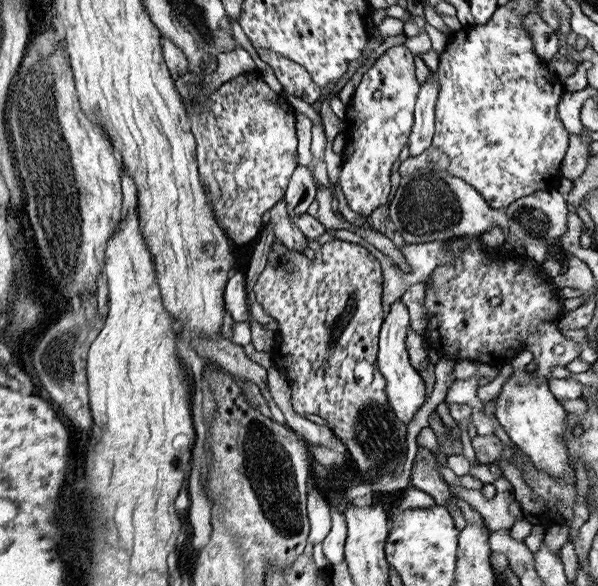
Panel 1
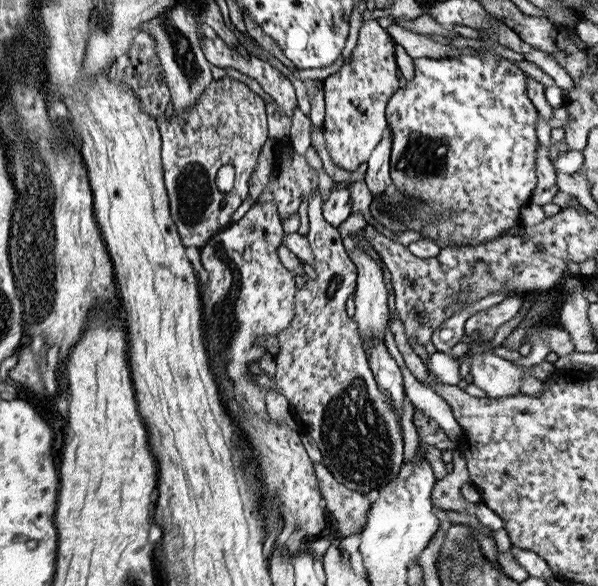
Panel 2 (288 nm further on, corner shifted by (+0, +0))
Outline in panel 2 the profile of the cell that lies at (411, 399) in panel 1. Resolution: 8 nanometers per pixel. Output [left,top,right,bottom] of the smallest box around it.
[343,236,391,356]

